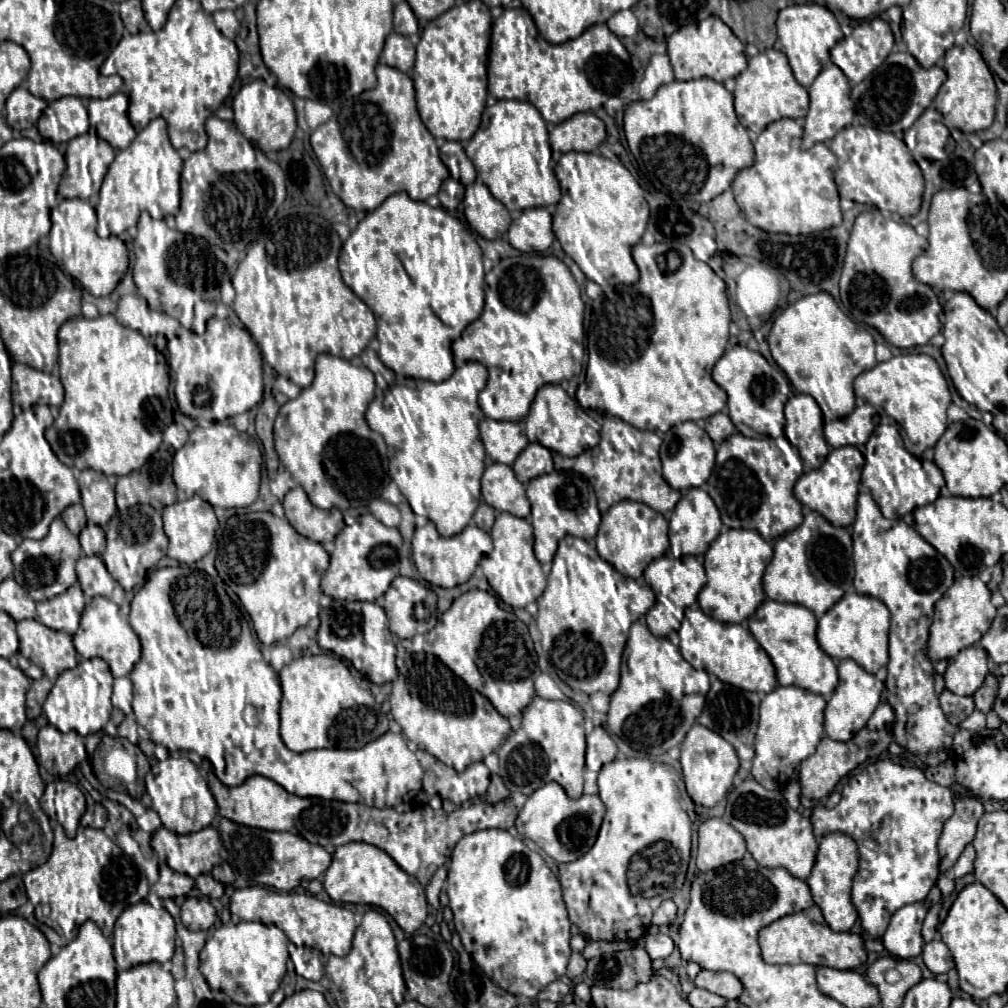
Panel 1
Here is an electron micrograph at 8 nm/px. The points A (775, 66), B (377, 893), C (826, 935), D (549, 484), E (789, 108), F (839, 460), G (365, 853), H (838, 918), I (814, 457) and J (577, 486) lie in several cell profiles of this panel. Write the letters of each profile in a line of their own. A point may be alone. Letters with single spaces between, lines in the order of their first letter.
A E
B G
C
D J
F
H
I

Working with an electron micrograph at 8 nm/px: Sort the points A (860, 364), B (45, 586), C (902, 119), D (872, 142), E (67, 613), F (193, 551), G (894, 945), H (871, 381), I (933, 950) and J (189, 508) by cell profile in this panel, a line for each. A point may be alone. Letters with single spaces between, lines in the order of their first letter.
A
B
C
D
E
F J
G
H
I

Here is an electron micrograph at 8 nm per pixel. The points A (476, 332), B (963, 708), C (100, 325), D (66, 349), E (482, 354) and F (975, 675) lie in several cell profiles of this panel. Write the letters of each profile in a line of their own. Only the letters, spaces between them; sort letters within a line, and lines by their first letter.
A E
B
C D
F

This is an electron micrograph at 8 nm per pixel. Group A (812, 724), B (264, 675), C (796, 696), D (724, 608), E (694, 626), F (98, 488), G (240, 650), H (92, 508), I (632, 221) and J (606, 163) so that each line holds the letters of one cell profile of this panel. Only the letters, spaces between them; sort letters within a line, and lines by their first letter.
A C
B G
D
E
F H
I J

